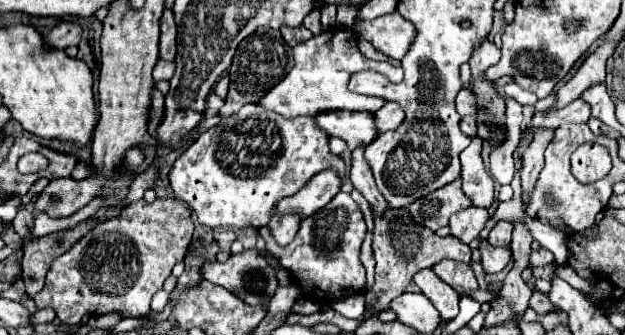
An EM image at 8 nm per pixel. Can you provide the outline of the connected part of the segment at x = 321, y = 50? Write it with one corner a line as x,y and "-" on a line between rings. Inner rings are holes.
348,28
334,30
334,32
326,30
320,36
312,36
310,40
294,48
294,68
288,72
288,76
280,84
276,84
260,100
260,106
272,112
278,112
286,118
316,116
316,112
330,112
330,110
378,112
384,106
384,100
360,96
348,90
350,76
364,68
374,68
374,60
368,60
360,54
354,32

